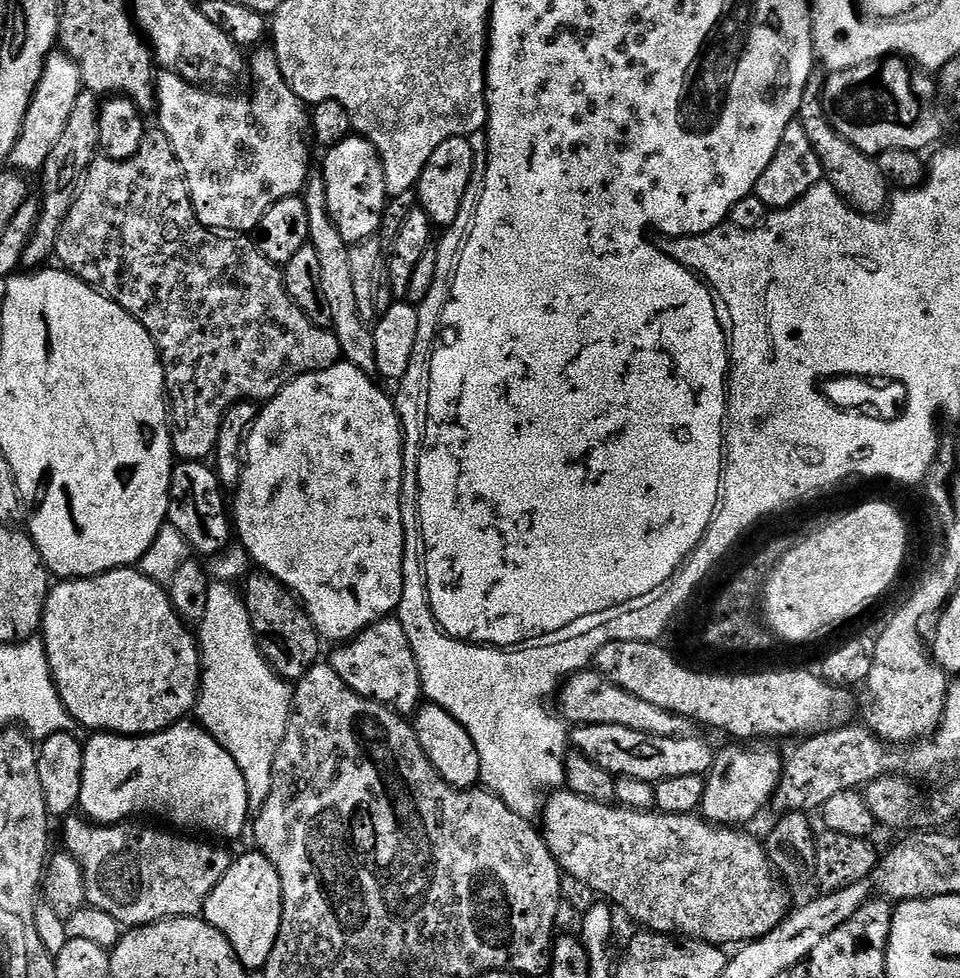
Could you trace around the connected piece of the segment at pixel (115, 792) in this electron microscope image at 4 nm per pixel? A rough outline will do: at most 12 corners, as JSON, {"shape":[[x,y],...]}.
{"shape":[[195,723],[89,735],[83,815],[238,839],[238,762]]}

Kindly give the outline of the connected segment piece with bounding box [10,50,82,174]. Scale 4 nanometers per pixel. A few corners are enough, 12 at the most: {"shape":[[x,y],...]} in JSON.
{"shape":[[63,51],[44,59],[10,164],[39,173],[82,91]]}

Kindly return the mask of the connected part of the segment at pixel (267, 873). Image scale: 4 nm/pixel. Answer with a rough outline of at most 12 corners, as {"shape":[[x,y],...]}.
{"shape":[[263,851],[237,855],[203,919],[244,953],[244,908],[279,925],[278,870]]}

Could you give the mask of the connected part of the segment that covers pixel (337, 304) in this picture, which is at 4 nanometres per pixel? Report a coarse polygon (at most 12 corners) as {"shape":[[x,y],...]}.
{"shape":[[325,184],[306,186],[320,295],[343,359],[377,373],[373,331],[357,313],[349,245],[328,216]]}

